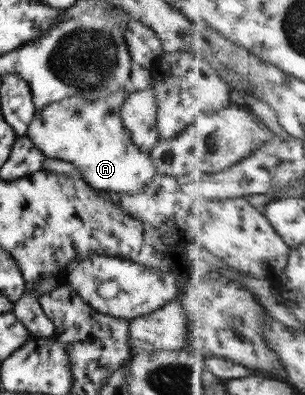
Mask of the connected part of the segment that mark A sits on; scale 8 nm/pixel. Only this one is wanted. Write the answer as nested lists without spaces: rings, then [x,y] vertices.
[[[123,87],[111,96],[85,101],[75,96],[55,97],[49,105],[37,109],[27,126],[26,136],[49,159],[73,164],[82,180],[96,191],[135,195],[152,180],[155,167],[147,151],[141,151],[130,140],[118,111],[129,97]]]

